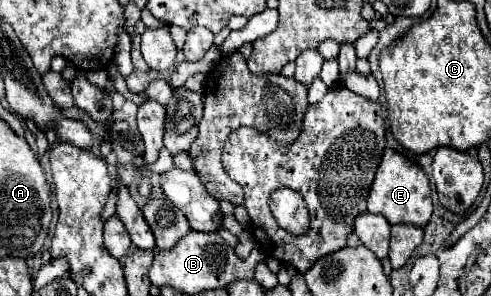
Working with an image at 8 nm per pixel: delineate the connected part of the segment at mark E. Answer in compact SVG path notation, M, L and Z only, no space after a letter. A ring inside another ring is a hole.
M387 147L381 163L377 167L371 191L369 191L367 211L375 213L375 215L383 215L391 225L407 223L407 225L415 225L415 227L425 227L431 219L433 203L431 203L429 179L423 173L423 169L417 163L403 157L401 153L397 153L395 149Z

